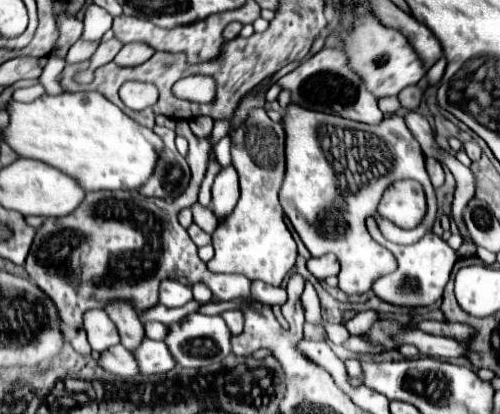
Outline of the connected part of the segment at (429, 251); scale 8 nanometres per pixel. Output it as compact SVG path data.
M373 217L367 219L366 226L371 237L377 240L381 246L385 246L387 250L391 250L393 256L399 262L399 268L393 274L383 276L373 284L373 292L381 300L397 304L397 306L429 306L429 304L433 304L435 300L439 300L443 296L443 288L449 280L451 268L457 262L455 250L451 250L445 240L441 240L437 234L429 232L417 244L399 246L399 244L393 244L393 242L383 238L383 234L377 228L377 222Z

